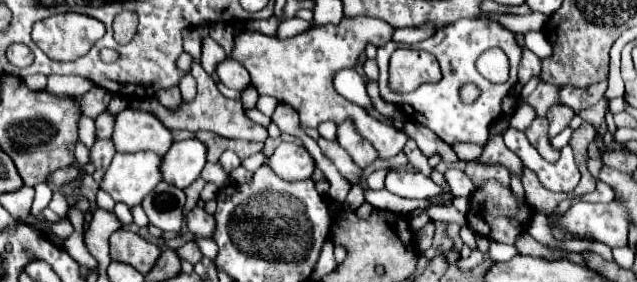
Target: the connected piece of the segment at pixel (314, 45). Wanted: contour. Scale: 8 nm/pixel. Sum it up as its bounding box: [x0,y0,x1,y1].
[228,17,408,159]

